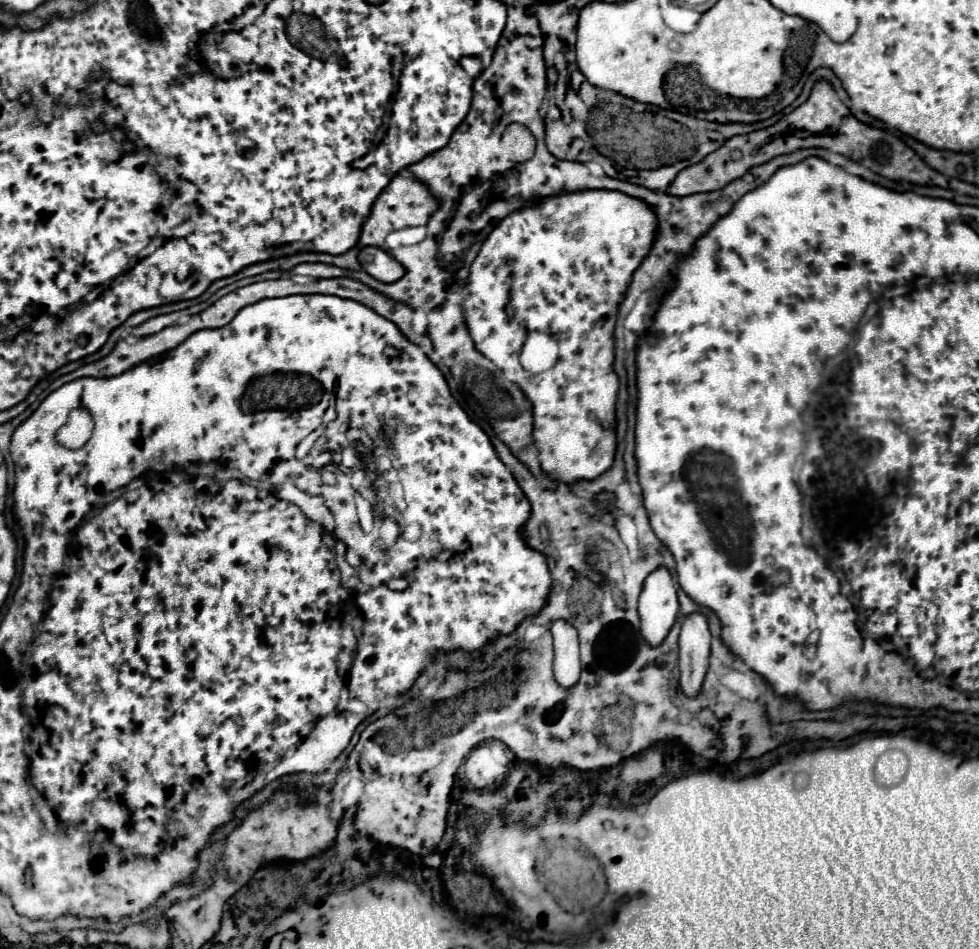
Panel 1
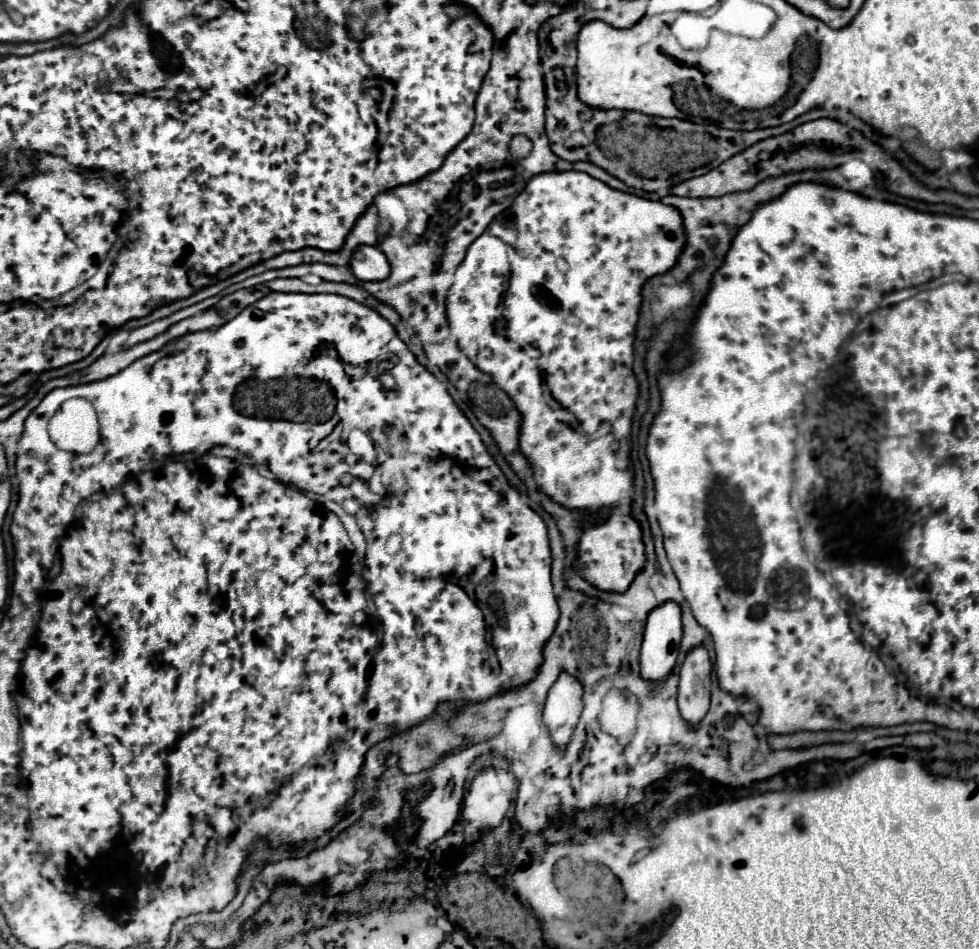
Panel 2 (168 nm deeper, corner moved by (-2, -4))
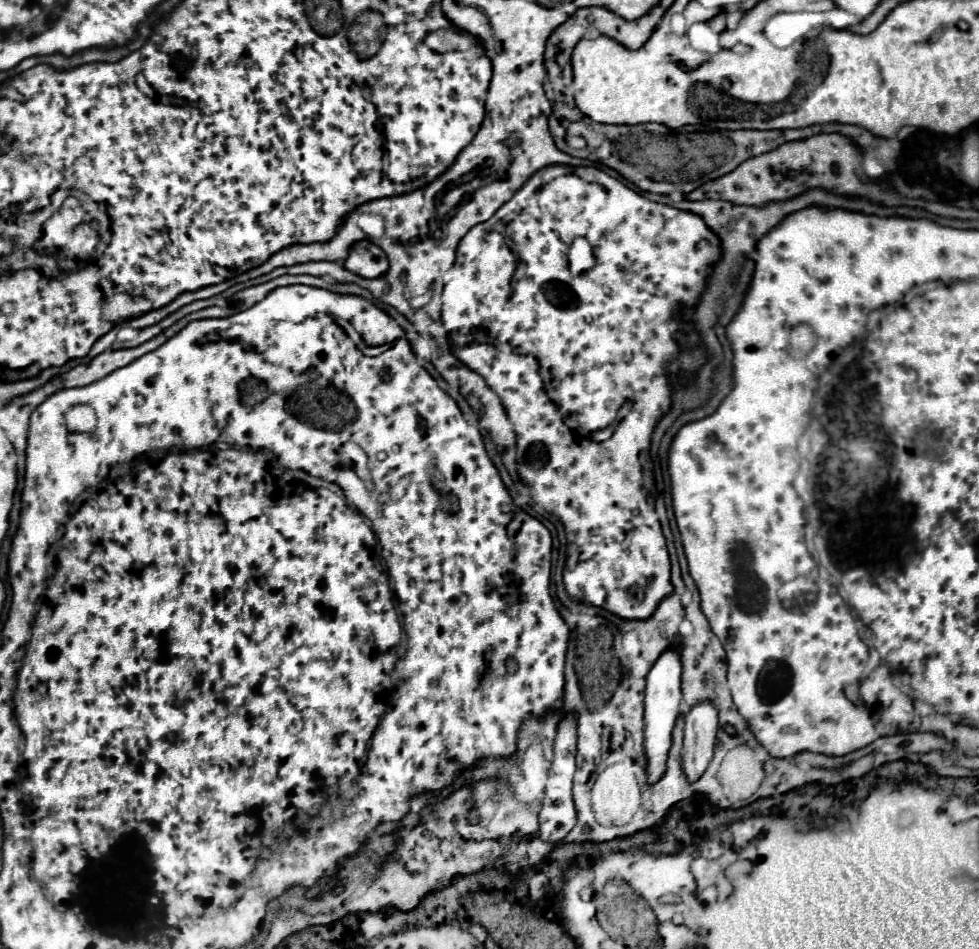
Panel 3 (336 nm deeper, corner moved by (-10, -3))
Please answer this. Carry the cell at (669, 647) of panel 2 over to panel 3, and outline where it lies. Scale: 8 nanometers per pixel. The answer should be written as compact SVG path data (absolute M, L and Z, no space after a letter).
M667 650L661 654L661 658L655 662L655 666L647 674L647 686L645 686L645 756L647 756L647 784L655 784L661 780L665 768L667 768L667 756L671 748L671 734L675 728L677 718L681 716L681 658L679 650Z

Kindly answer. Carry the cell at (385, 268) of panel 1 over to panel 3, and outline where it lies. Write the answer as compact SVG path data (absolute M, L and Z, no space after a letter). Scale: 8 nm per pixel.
M359 240L351 246L347 260L343 260L343 268L351 270L363 278L379 278L387 272L389 260L377 244L369 242L369 240Z

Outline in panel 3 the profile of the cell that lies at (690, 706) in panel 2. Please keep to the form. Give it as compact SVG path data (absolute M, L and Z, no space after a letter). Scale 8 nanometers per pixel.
M711 702L693 706L685 714L685 740L683 740L683 772L687 782L693 784L707 770L717 734L717 710Z

